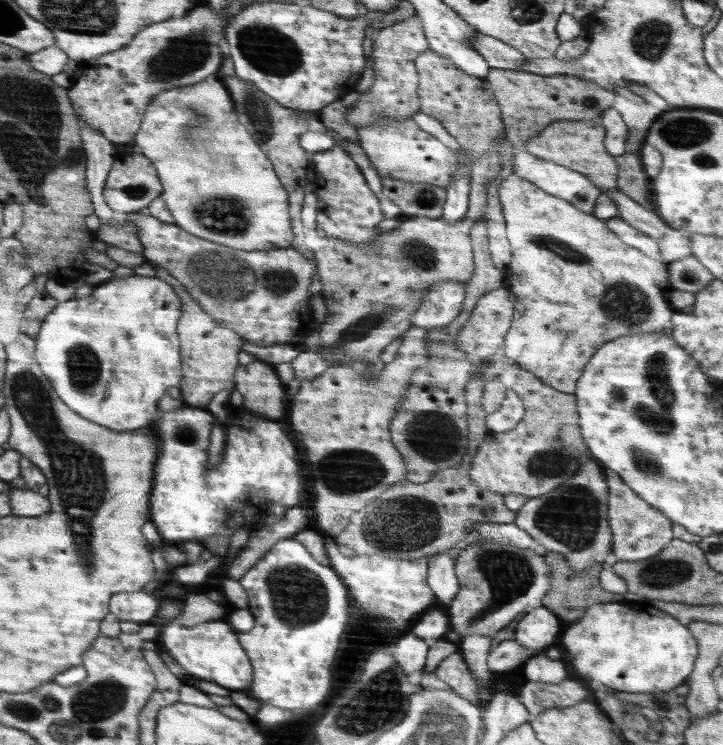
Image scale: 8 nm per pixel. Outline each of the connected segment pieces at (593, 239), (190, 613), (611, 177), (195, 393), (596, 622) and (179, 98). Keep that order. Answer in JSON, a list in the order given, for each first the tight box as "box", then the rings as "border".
[{"box":[498,173,674,394],"border":[[[514,173],[508,175],[498,185],[498,200],[500,200],[502,206],[507,239],[511,248],[511,261],[507,267],[506,289],[510,294],[514,294],[517,299],[517,302],[514,303],[510,331],[500,349],[504,356],[514,360],[520,367],[528,370],[528,372],[531,372],[536,378],[552,386],[552,388],[566,394],[573,394],[576,390],[576,383],[578,383],[578,379],[582,375],[582,369],[588,364],[590,357],[609,341],[633,335],[652,335],[653,333],[659,336],[673,337],[671,320],[674,312],[670,310],[672,307],[668,302],[667,290],[670,289],[670,284],[664,263],[646,256],[633,246],[624,244],[621,238],[618,238],[614,232],[606,228],[606,221],[598,220],[593,214],[582,212],[568,203],[568,201],[544,192],[532,181],[526,180],[524,176],[516,176]]]},{"box":[178,593,226,626],"border":[[[194,593],[194,596],[185,599],[184,609],[178,621],[182,626],[194,626],[208,620],[220,619],[224,615],[226,605],[210,599],[204,593]]]},{"box":[525,117,618,189],"border":[[[599,117],[590,120],[562,119],[550,123],[538,135],[528,139],[525,149],[540,159],[584,173],[600,189],[617,189],[618,166],[614,156],[604,146],[605,134],[606,129],[601,125]]]},{"box":[152,264,245,406],"border":[[[152,264],[156,269],[156,277],[168,282],[177,292],[183,303],[183,316],[178,320],[177,334],[179,339],[180,358],[182,358],[182,380],[179,384],[181,400],[185,406],[208,406],[214,394],[222,390],[235,388],[235,372],[239,365],[238,353],[245,342],[234,332],[218,324],[212,317],[208,317],[202,308],[182,289],[182,286],[164,268]]]},{"box":[560,601,698,692],"border":[[[627,601],[594,604],[584,611],[584,615],[582,615],[582,617],[563,629],[560,635],[561,643],[564,644],[566,650],[572,657],[572,664],[574,664],[576,673],[591,680],[596,686],[610,686],[610,688],[614,688],[614,690],[622,690],[622,692],[670,690],[688,680],[687,677],[690,676],[694,668],[694,662],[696,662],[696,656],[698,656],[698,640],[696,640],[696,637],[692,636],[692,633],[690,633],[690,630],[688,630],[688,627],[686,627],[684,623],[681,623],[679,620],[676,620],[676,617],[664,612],[656,603],[646,602],[646,604],[650,604],[650,606],[640,606],[640,604],[642,604],[642,602],[638,602],[638,604],[634,604],[634,602],[632,602],[632,604],[628,604]]]},{"box":[135,76,294,251],"border":[[[218,76],[156,94],[156,97],[152,98],[152,102],[148,103],[148,107],[144,111],[140,128],[136,131],[135,142],[139,151],[150,159],[155,166],[163,188],[161,196],[164,198],[166,208],[170,211],[174,224],[182,228],[182,230],[198,238],[226,245],[240,251],[270,251],[291,246],[292,241],[294,241],[294,230],[292,230],[292,216],[288,212],[288,194],[275,173],[274,165],[268,160],[260,145],[256,144],[256,141],[250,136],[248,129],[244,128],[244,125],[238,120],[238,113],[234,109],[232,97],[230,97],[226,85]]]}]

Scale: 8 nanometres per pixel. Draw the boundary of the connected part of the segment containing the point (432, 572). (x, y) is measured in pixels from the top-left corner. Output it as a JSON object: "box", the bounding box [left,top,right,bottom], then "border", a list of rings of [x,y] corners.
{"box":[426,552,460,607],"border":[[[450,552],[430,557],[426,580],[438,603],[448,607],[460,590],[458,577],[455,575],[454,560]]]}

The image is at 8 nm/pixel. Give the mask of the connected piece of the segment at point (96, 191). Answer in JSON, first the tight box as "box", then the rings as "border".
{"box":[78,119,118,223],"border":[[[78,119],[84,148],[87,153],[87,188],[91,192],[94,213],[100,223],[112,223],[114,211],[104,200],[103,190],[108,173],[112,170],[114,160],[118,156],[112,144],[96,127]]]}

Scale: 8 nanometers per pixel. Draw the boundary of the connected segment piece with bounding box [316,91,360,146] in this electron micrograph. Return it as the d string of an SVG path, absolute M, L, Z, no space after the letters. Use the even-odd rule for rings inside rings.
M357 91L351 92L333 100L330 104L324 106L324 108L321 108L316 115L319 117L324 128L330 128L333 132L338 133L351 143L360 146L356 128L346 118L346 111L358 101L358 97L360 97L360 94Z

